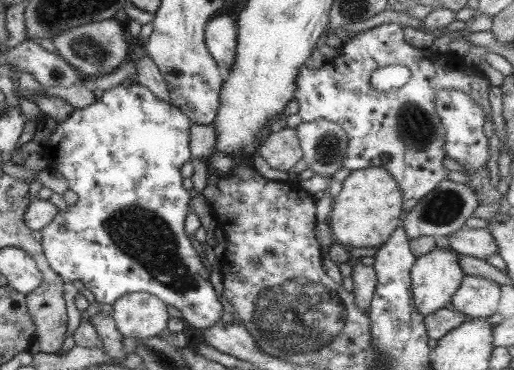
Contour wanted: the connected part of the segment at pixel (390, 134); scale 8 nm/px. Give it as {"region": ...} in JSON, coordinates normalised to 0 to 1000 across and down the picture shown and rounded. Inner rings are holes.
{"region":[[[753,59],[693,89],[687,103],[661,124],[654,157],[634,162],[626,178],[619,178],[619,186],[601,184],[593,173],[584,178],[574,216],[576,249],[570,259],[572,270],[580,270],[588,330],[630,322],[661,338],[661,346],[673,354],[679,368],[677,405],[667,427],[663,454],[687,462],[749,449],[759,462],[782,516],[782,592],[798,568],[805,568],[813,541],[825,535],[837,514],[844,514],[844,505],[868,484],[875,465],[860,446],[860,432],[866,427],[862,403],[866,351],[846,300],[846,254],[854,243],[897,243],[901,251],[912,254],[922,276],[942,295],[946,311],[955,303],[949,270],[949,238],[955,230],[942,203],[930,205],[926,189],[912,181],[903,195],[903,173],[893,154],[881,154],[868,168],[866,154],[844,157],[844,146],[829,146],[829,135],[809,132],[786,105],[784,76],[786,70],[774,59]],[[761,173],[792,178],[800,195],[798,216],[778,243],[765,243],[763,251],[739,251],[720,232],[718,211],[733,184]]]}

